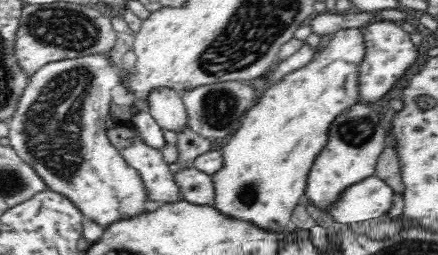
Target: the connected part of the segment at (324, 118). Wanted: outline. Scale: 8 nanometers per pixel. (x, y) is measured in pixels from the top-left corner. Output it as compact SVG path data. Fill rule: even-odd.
M343 28L337 32L334 32L333 36L331 36L331 40L327 42L326 46L323 45L318 49L318 53L314 55L314 57L309 62L309 64L307 64L307 66L303 66L303 68L299 68L295 70L295 72L291 72L291 74L287 74L287 76L283 76L283 80L281 80L280 82L277 82L276 84L270 85L269 88L265 90L265 94L263 94L263 96L261 96L261 98L259 98L256 101L256 103L249 110L247 110L247 112L244 114L241 120L241 127L239 127L238 130L230 136L229 142L227 142L227 144L225 144L225 146L223 146L223 148L221 149L221 153L223 153L223 168L221 168L219 172L215 172L215 174L212 174L213 187L215 187L215 200L213 200L213 207L219 209L219 211L221 211L223 215L232 216L235 219L241 219L249 223L255 223L257 224L257 227L267 229L267 231L269 232L282 233L283 231L289 230L292 227L291 221L289 220L291 218L291 212L293 212L293 209L295 208L295 206L297 206L297 204L301 203L300 200L305 195L306 186L307 186L306 178L309 176L309 171L311 170L311 167L313 166L314 160L317 158L317 156L319 156L321 150L325 148L325 144L329 142L329 128L331 127L331 124L333 124L333 121L337 118L337 116L341 116L341 114L343 114L343 112L347 112L347 110L349 110L349 108L351 108L353 104L357 104L357 102L361 100L360 91L359 91L359 76L360 76L360 65L363 63L363 58L365 58L365 37L363 37L363 31L361 31L361 29L358 29L358 28Z

